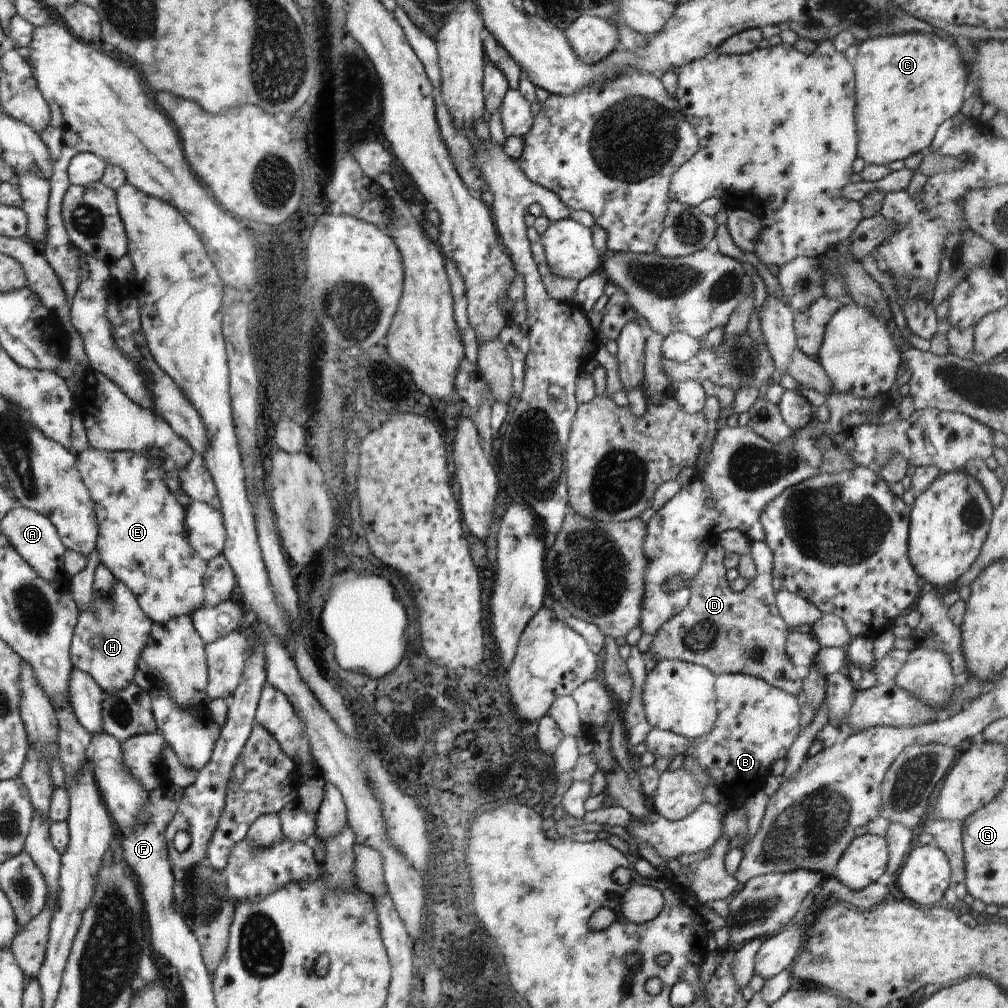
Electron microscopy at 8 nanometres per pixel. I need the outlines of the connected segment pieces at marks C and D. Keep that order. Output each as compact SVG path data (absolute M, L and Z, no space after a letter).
M938 32L934 33L906 33L903 35L890 35L884 37L868 38L865 41L858 43L859 52L857 58L853 61L853 69L855 72L855 91L856 91L856 128L857 128L857 153L858 157L864 160L868 165L888 165L890 162L896 162L896 160L904 160L913 154L925 152L928 150L930 143L935 137L937 128L949 118L952 118L955 114L960 113L962 103L970 93L970 88L967 80L967 67L961 59L959 48L956 46L956 42L952 42L950 36L944 33L942 36Z
M757 542L751 543L751 557L753 558L755 567L756 567L756 576L754 580L751 580L741 591L735 593L731 590L730 585L726 580L726 570L727 568L724 566L723 557L724 550L723 548L716 543L714 547L712 547L705 555L700 567L700 570L689 580L691 595L688 601L688 604L678 613L676 616L670 618L665 623L662 623L662 626L659 626L659 629L654 633L652 642L648 647L648 650L645 656L648 656L648 653L653 657L653 663L664 659L672 659L684 661L687 663L702 665L703 667L708 668L710 672L713 672L716 676L722 673L742 673L744 675L750 677L758 677L759 679L765 680L770 686L776 687L778 690L787 692L792 696L797 697L798 693L802 690L802 679L798 678L796 673L795 666L792 664L792 661L788 658L788 655L785 651L786 637L790 628L788 628L787 624L781 619L777 604L776 604L776 595L772 589L772 571L773 571L773 556L772 551L768 548L768 545L765 542Z

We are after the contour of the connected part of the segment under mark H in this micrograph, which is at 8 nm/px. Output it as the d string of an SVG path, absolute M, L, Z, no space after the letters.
M116 581L113 590L108 595L95 592L93 605L95 610L92 613L80 612L80 618L75 624L71 640L70 658L74 669L87 672L106 694L110 694L124 690L132 682L136 664L138 664L143 651L142 646L145 648L148 646L146 640L152 634L154 622L150 620L149 616L146 616L145 612L142 612L134 592L126 588L122 581Z

